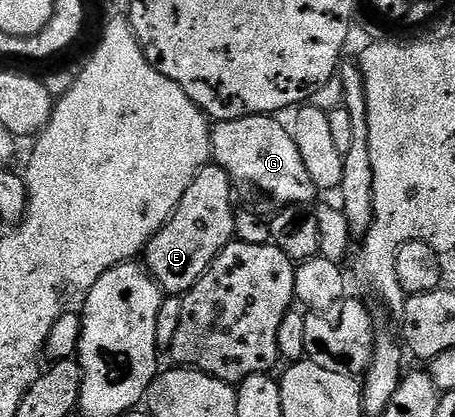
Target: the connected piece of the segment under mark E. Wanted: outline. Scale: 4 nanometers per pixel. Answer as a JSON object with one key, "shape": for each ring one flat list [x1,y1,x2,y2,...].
{"shape":[[209,164,186,188,178,207,161,230,142,251,142,262,161,291,168,296,183,296,210,268,210,264,236,233,237,211,232,210,233,179,219,164]]}

